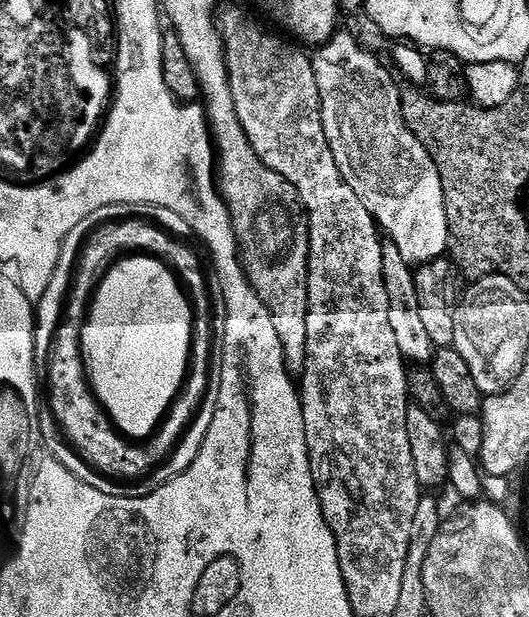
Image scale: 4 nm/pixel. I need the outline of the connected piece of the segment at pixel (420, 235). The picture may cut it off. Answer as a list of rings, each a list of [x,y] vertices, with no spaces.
[[[423,162],[423,172],[419,176],[419,180],[407,180],[407,190],[409,190],[409,198],[405,194],[383,194],[377,192],[382,189],[383,184],[371,184],[371,191],[364,195],[365,207],[369,209],[369,213],[373,215],[378,227],[387,235],[388,241],[394,247],[397,247],[405,257],[405,261],[409,264],[428,264],[442,257],[446,253],[445,249],[451,246],[451,227],[449,225],[449,217],[447,216],[447,208],[445,207],[445,189],[441,183],[441,174],[437,170],[434,162]]]

